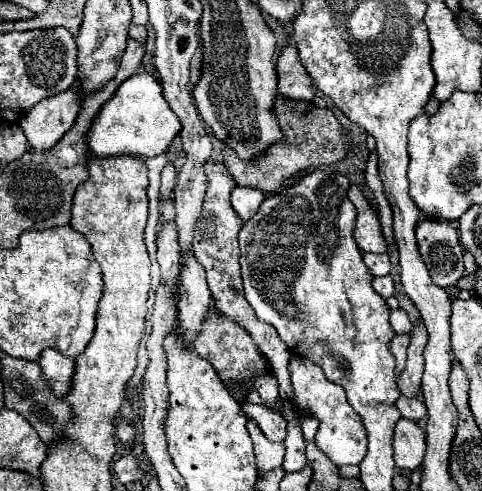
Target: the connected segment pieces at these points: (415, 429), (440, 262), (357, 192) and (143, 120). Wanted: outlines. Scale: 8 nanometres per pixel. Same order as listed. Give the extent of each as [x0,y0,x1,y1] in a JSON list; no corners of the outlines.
[[392,418,426,470],[416,220,464,288],[348,186,388,252],[86,74,180,158]]

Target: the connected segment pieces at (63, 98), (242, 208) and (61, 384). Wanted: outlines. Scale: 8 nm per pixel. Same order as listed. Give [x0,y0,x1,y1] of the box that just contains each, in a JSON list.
[[18,82,80,152],[230,186,266,222],[38,350,74,398]]

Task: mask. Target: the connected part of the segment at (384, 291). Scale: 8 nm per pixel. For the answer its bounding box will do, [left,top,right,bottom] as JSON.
[372,276,394,298]

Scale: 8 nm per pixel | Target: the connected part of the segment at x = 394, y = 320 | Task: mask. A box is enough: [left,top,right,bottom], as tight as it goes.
[390,308,412,334]

